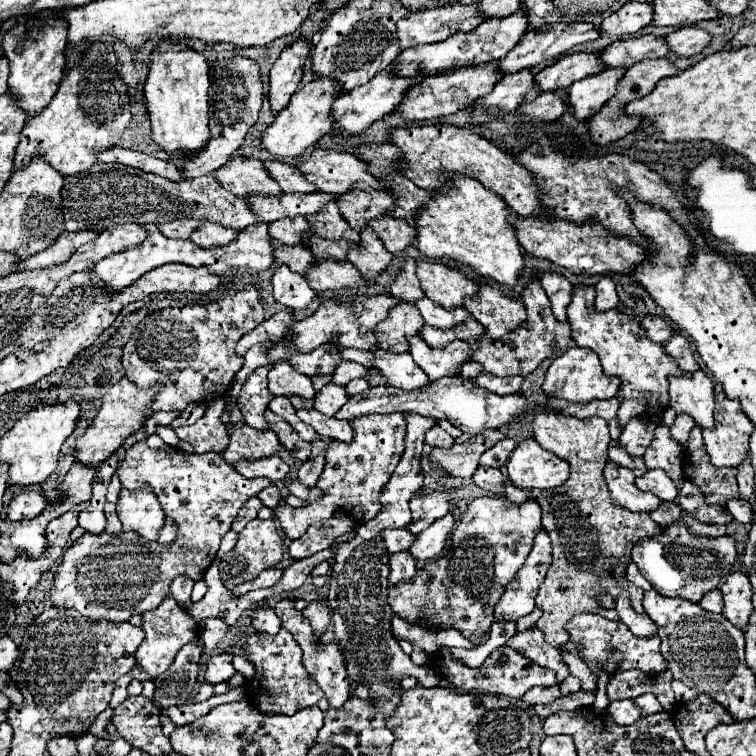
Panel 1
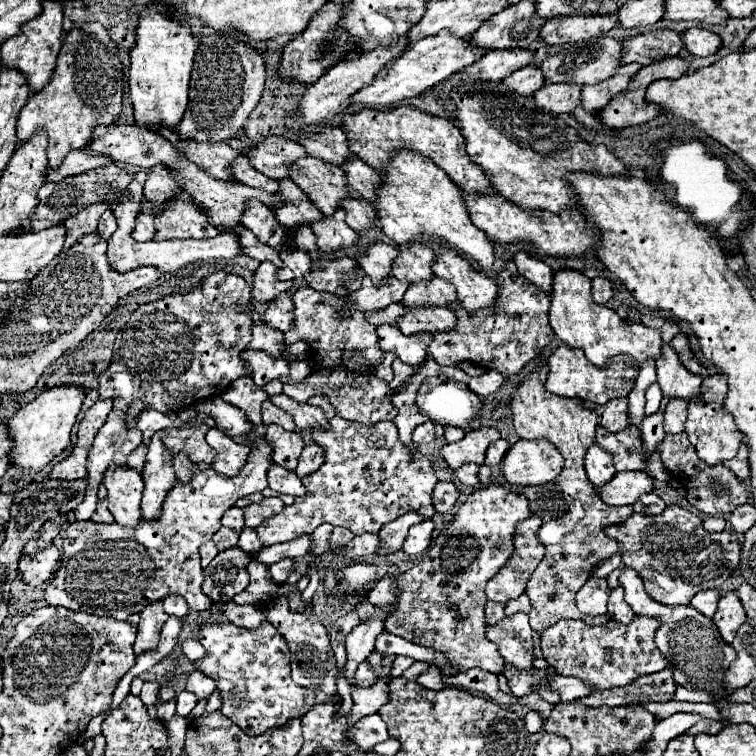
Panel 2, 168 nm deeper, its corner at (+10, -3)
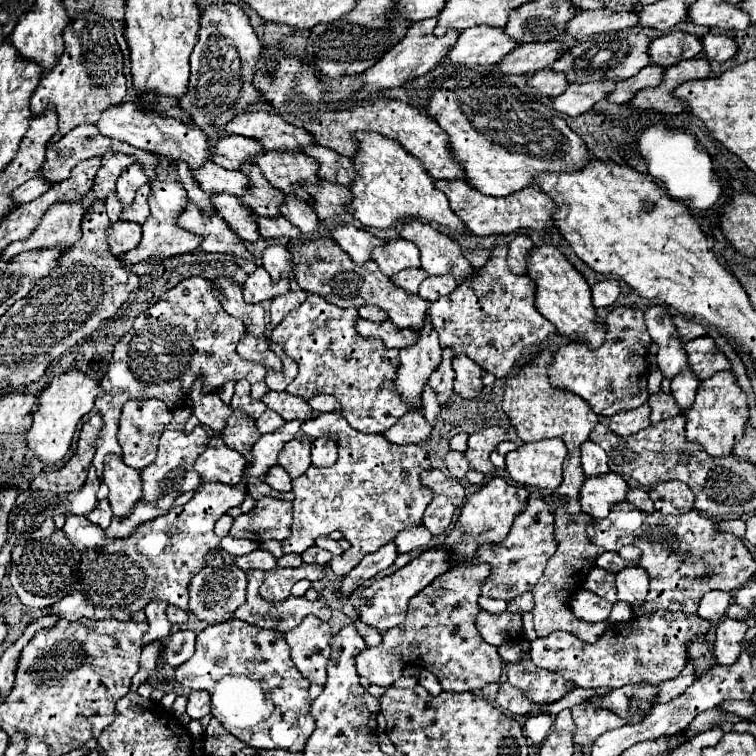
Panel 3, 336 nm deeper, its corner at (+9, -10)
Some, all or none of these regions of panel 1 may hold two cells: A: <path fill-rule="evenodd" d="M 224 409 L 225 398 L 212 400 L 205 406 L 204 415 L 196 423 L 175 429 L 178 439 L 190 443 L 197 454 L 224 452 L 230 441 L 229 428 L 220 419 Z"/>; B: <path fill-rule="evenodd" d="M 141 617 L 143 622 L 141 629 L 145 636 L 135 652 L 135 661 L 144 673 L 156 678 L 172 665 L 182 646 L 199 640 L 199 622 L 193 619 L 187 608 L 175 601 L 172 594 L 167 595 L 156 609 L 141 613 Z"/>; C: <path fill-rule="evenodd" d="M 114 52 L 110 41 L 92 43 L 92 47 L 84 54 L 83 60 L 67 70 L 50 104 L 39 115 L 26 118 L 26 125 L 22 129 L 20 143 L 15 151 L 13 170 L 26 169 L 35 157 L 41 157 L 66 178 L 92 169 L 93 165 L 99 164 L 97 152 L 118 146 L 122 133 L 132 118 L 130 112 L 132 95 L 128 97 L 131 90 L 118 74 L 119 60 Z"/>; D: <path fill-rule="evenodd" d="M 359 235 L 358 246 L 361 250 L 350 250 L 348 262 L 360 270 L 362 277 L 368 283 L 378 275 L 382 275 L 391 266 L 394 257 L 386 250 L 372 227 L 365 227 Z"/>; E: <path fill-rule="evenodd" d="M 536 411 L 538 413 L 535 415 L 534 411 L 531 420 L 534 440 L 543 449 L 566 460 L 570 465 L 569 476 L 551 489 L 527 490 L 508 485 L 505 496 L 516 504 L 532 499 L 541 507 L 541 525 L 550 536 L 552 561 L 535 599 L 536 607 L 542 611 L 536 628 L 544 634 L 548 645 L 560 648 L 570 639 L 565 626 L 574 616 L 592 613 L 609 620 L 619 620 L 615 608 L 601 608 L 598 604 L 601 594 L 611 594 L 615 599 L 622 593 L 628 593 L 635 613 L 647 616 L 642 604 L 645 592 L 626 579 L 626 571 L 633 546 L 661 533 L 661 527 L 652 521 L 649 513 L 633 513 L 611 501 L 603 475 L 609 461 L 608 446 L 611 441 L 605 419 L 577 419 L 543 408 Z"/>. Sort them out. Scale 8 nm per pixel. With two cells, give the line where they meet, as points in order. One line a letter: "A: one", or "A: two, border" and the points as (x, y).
A: one
B: one
C: one
D: one
E: one

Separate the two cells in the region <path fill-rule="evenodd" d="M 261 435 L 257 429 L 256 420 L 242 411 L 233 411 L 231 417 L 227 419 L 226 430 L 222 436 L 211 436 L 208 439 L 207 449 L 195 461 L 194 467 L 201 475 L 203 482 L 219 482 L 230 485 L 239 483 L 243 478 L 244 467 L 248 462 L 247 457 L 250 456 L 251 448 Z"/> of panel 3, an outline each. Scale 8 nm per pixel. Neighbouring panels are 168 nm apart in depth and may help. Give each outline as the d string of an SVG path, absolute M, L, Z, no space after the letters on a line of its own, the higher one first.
M233 411L231 417L227 419L226 430L224 430L222 438L227 447L249 457L251 448L261 435L261 432L257 429L256 420L242 411Z
M215 435L208 439L207 449L199 455L194 467L203 482L236 485L243 478L247 462L247 457L227 447L222 436Z

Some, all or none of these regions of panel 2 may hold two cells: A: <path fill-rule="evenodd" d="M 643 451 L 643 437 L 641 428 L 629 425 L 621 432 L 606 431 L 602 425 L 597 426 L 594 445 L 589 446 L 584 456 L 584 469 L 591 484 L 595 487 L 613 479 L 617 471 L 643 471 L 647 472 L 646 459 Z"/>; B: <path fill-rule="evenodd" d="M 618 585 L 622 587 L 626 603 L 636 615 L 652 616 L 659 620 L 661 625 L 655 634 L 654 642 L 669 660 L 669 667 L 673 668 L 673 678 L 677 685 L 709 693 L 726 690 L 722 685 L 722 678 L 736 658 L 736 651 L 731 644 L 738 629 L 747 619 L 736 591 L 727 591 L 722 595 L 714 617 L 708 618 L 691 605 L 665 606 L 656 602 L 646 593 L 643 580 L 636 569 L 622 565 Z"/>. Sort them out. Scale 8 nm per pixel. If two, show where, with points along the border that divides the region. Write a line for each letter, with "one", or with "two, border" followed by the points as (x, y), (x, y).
A: two, border (594, 441), (610, 455), (613, 466), (617, 470)
B: two, border (711, 618), (719, 635), (730, 645)

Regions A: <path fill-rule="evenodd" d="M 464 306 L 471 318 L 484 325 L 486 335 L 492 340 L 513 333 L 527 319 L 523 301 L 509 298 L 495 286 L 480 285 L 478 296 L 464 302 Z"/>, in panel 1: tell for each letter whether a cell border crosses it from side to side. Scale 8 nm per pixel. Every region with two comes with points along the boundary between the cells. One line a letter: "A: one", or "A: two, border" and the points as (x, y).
A: one

